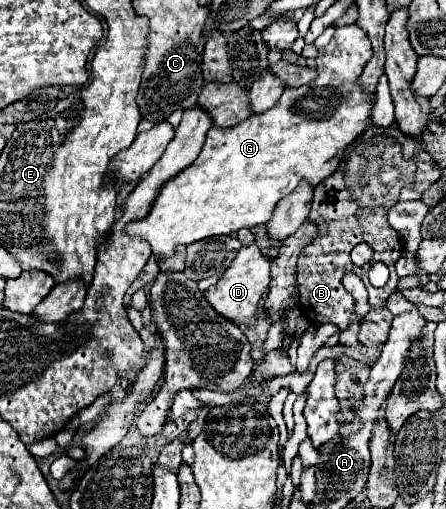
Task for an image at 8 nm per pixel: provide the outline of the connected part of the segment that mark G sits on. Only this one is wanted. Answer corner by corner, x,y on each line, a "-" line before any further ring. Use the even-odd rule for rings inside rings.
358,25
338,27
332,41
322,47
316,57
318,77
312,83
306,83
300,89
284,89
282,97
272,109
260,115
252,115
236,127
212,127
198,159
160,189
150,215
142,221
126,225
126,233
130,233
130,237
142,237
144,241
148,241
156,259
160,259
172,257
178,245
192,245
194,241
214,235
232,235
242,227
252,229
256,225
264,225
272,217
276,203
284,195
292,193
296,189
296,183
308,181
312,187
316,187
326,177
330,177
344,159
346,147
354,143
354,139
362,131
368,129
376,99
374,95
362,91
358,77
362,75
362,69
370,59
372,45
368,35

